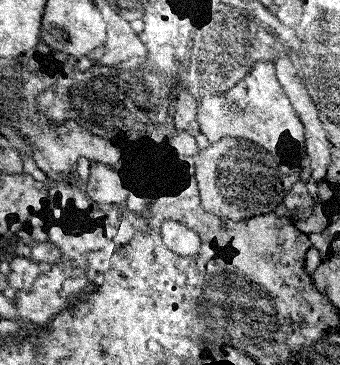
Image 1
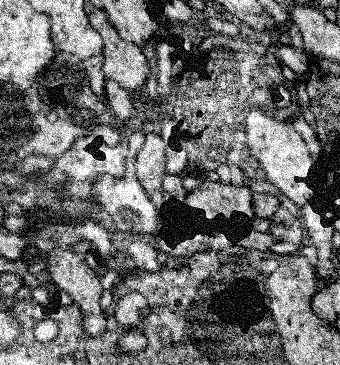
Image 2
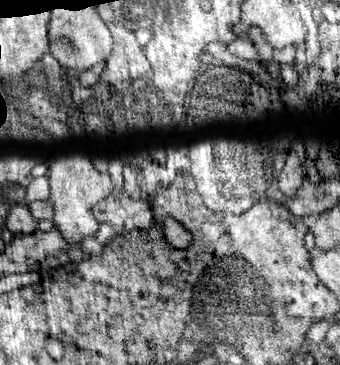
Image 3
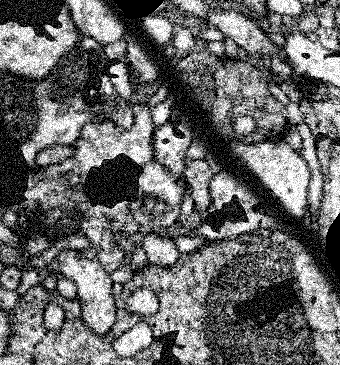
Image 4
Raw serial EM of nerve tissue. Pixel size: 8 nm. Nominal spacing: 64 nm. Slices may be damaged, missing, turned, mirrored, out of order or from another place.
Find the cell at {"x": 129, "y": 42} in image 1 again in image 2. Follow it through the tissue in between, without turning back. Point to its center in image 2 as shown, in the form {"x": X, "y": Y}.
{"x": 126, "y": 63}

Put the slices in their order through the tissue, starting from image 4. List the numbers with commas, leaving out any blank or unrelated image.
4, 2, 3, 1

